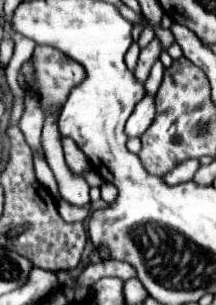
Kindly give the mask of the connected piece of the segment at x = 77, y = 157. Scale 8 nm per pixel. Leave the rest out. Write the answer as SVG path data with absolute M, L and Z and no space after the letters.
M61 138L61 146L63 146L63 152L65 152L65 162L67 162L67 166L69 166L75 174L81 174L81 172L89 166L87 156L77 148L77 144L75 144L71 138Z

